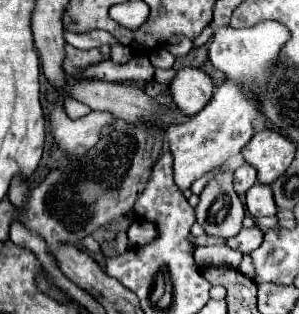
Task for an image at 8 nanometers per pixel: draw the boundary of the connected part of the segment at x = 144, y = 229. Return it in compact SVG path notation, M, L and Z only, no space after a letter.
M136 220L130 228L128 228L128 238L132 246L142 246L146 242L152 242L158 236L158 226L154 226L154 222L140 222Z

